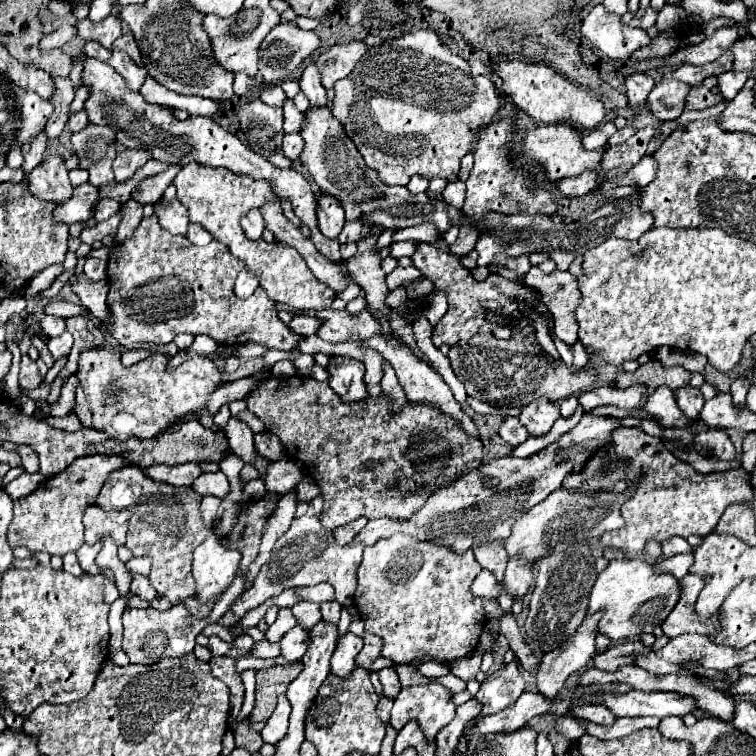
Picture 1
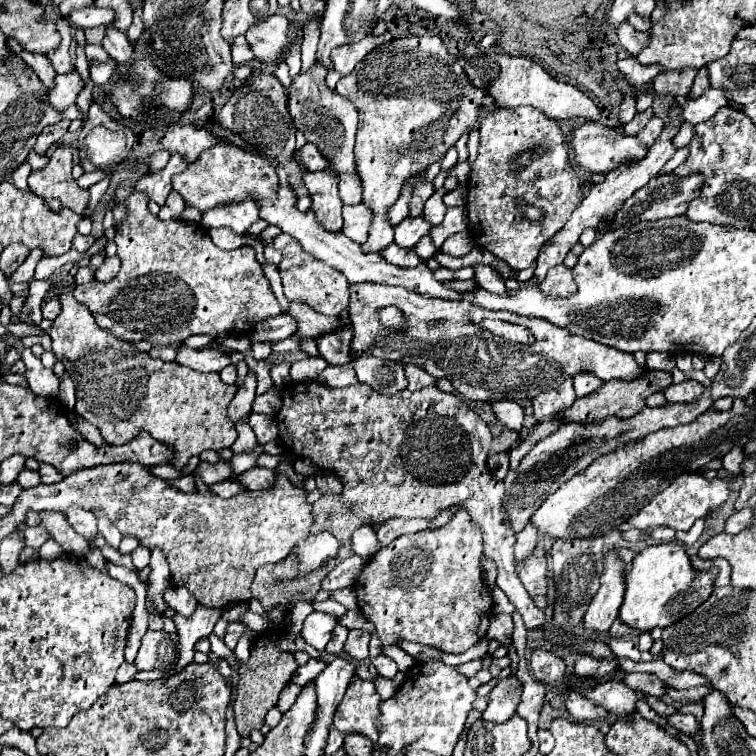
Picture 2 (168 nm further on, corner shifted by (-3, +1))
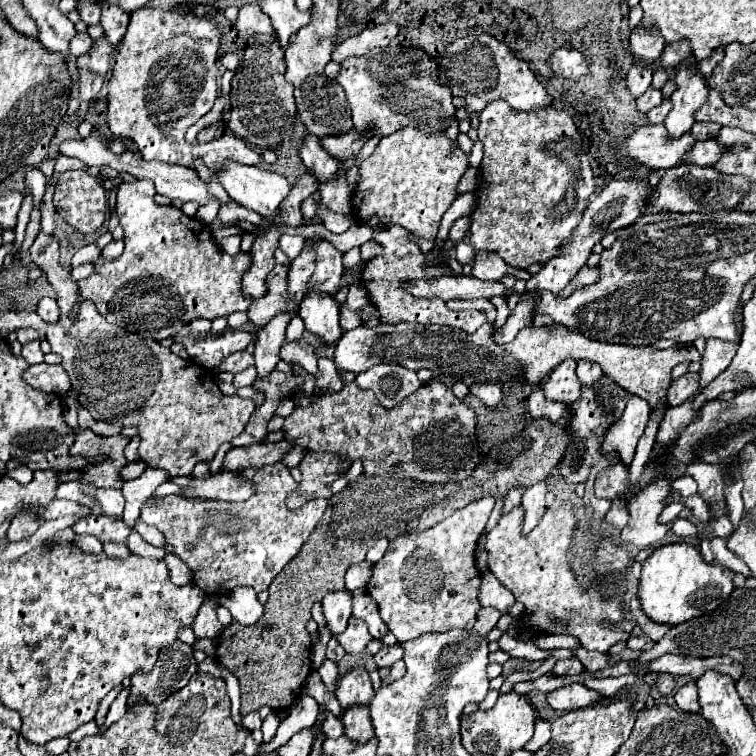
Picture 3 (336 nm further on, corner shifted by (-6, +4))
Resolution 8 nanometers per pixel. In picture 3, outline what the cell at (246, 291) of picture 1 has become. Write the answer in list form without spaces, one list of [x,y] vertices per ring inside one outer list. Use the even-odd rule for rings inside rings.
[[[288,234],[280,236],[280,250],[282,250],[290,260],[294,260],[294,258],[302,252],[302,248],[304,248],[304,238],[302,238],[302,236],[288,236]]]

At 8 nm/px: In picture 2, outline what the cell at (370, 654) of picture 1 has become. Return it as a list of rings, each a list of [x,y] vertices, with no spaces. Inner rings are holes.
[[[349,631],[349,637],[345,641],[345,655],[353,661],[365,661],[369,657],[369,631]]]

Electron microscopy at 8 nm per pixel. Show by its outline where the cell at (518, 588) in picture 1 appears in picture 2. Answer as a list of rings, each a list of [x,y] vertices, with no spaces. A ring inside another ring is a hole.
[[[527,523],[525,529],[521,533],[517,533],[515,537],[517,537],[517,543],[515,543],[515,559],[523,559],[537,545],[539,531],[537,531],[537,527],[533,523]]]

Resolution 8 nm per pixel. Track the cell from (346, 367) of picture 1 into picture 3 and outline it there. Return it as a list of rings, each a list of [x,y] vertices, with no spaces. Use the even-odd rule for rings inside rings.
[[[314,292],[302,300],[300,312],[298,312],[298,316],[306,324],[306,330],[330,346],[334,346],[342,336],[338,314],[340,310],[334,298],[324,294],[314,294]]]

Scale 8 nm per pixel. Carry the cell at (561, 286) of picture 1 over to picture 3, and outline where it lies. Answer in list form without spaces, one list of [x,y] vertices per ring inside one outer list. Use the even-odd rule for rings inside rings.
[[[582,266],[580,268],[580,272],[568,282],[568,286],[560,292],[560,294],[564,294],[564,296],[570,296],[574,290],[578,290],[580,286],[588,286],[588,284],[592,284],[592,282],[596,282],[598,278],[598,272],[596,272],[598,268],[588,268],[588,266]]]

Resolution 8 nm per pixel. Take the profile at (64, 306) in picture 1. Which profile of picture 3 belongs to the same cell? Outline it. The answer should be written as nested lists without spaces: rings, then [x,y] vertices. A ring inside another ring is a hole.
[[[46,296],[46,298],[40,300],[36,312],[38,312],[38,316],[40,316],[44,322],[56,322],[58,316],[60,316],[60,310],[58,310],[56,300],[50,298],[50,296]]]

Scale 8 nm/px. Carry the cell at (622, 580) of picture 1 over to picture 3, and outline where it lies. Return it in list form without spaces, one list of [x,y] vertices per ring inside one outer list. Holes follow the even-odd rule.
[[[688,542],[666,544],[654,550],[654,554],[642,564],[638,600],[650,620],[676,626],[718,608],[734,590],[732,576],[734,572],[724,566],[706,564],[700,556],[700,550]]]

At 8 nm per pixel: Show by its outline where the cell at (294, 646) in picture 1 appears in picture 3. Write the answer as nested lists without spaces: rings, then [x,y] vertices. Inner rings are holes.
[[[348,590],[340,592],[330,592],[322,600],[322,614],[326,620],[326,628],[330,630],[332,636],[344,632],[348,624],[348,616],[352,616],[352,600]]]

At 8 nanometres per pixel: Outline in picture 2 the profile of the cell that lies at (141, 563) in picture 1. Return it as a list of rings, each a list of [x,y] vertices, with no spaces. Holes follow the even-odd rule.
[[[139,545],[139,547],[131,553],[131,557],[133,557],[133,565],[135,565],[139,571],[145,569],[145,567],[149,565],[149,555],[151,555],[151,551],[149,551],[147,547]]]

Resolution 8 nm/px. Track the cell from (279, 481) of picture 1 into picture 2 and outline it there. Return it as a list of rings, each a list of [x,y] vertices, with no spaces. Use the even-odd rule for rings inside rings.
[[[253,467],[241,475],[233,475],[231,481],[239,481],[245,487],[245,491],[261,491],[261,489],[269,487],[269,483],[273,481],[273,475],[275,475],[275,471],[271,471],[271,469]]]

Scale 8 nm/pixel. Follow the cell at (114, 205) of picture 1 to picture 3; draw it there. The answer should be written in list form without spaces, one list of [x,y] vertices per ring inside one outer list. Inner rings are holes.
[[[30,168],[24,176],[24,186],[30,190],[32,194],[32,202],[34,202],[34,208],[36,210],[42,210],[42,198],[44,198],[44,192],[46,192],[46,180],[44,180],[44,174],[40,168]]]

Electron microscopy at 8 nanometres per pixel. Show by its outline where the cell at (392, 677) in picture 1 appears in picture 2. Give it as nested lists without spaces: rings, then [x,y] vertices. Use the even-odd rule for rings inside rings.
[[[377,655],[377,657],[373,657],[371,663],[377,667],[377,673],[379,673],[381,677],[385,677],[385,679],[393,679],[395,673],[397,673],[397,665],[395,665],[395,661],[389,659],[389,657],[385,657],[385,655]]]

